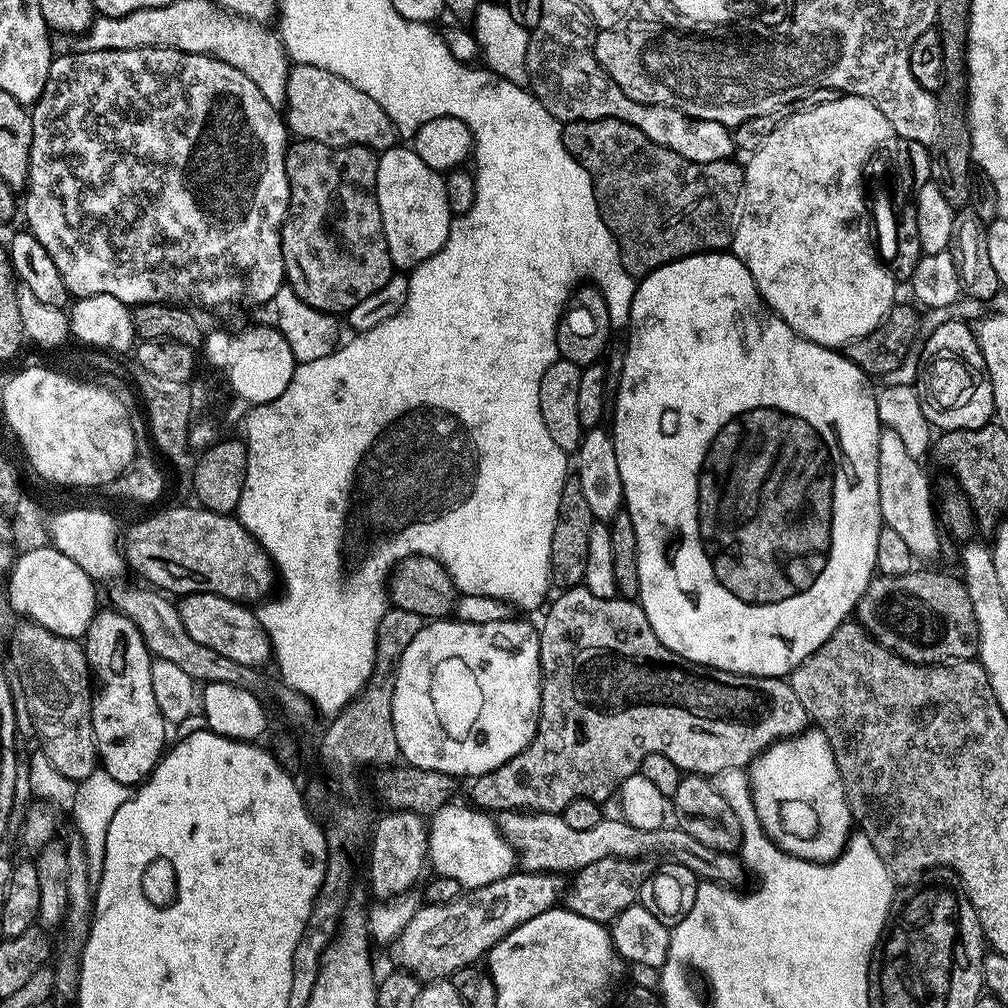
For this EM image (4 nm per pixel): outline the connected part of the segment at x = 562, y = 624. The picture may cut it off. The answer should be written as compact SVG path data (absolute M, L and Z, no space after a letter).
M582 586L563 589L559 595L556 601L553 599L547 605L549 608L544 616L544 625L541 623L538 628L540 634L540 717L536 720L536 733L517 756L510 758L510 762L498 766L493 772L477 776L471 781L473 800L471 803L477 809L488 814L517 810L560 814L563 813L567 804L574 802L574 798L585 796L597 802L604 802L611 792L613 795L619 789L623 780L639 773L640 763L642 758L646 758L646 754L666 754L666 758L670 758L670 762L674 762L674 766L678 766L681 773L714 778L720 772L747 769L761 752L765 752L777 740L799 736L809 727L809 714L802 706L802 702L798 702L798 694L794 694L792 685L787 679L774 676L739 676L726 670L695 664L674 654L674 650L662 646L658 634L654 634L650 626L650 618L646 618L643 608L635 599L594 598L594 594L590 594L590 590Z

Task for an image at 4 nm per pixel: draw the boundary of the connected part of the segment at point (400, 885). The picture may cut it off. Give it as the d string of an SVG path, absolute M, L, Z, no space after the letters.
M418 812L383 813L380 821L375 821L370 832L368 852L368 884L377 901L393 900L396 896L409 893L420 871L426 868L428 858L428 826L425 817Z

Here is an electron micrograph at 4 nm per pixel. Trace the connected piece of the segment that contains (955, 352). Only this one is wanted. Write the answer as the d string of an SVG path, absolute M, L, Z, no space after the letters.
M951 320L931 329L927 335L928 341L924 344L924 353L919 353L918 356L918 391L922 410L929 424L933 429L944 432L985 428L993 419L996 407L994 406L994 390L988 377L988 367L982 358L980 341L973 325L963 320Z

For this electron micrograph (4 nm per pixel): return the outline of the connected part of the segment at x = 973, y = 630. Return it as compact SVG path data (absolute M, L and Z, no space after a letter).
M913 570L904 576L877 575L866 586L862 598L856 603L855 619L884 648L900 655L910 664L942 664L973 659L980 651L978 626L974 606L963 579L947 576L944 572Z

